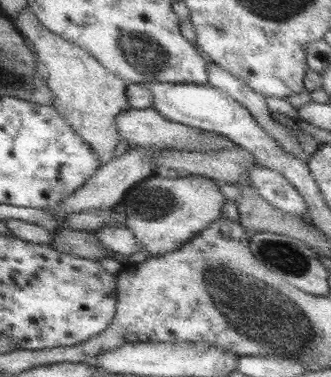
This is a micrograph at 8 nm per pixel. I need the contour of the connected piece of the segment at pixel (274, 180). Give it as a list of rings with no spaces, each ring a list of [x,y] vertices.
[[[255,163],[249,169],[249,176],[251,186],[256,188],[270,205],[290,215],[308,217],[308,203],[281,173]]]

